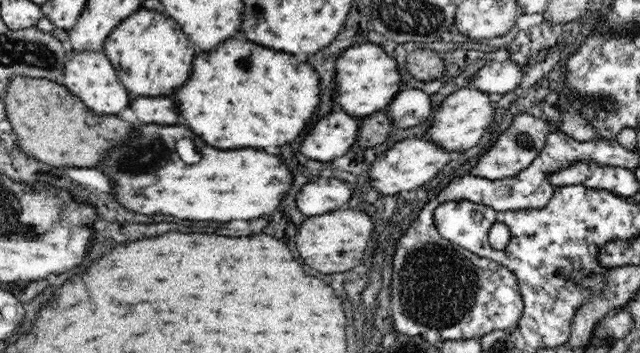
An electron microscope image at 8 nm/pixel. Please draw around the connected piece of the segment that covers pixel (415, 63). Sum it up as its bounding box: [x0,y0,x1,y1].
[407,48,445,82]

